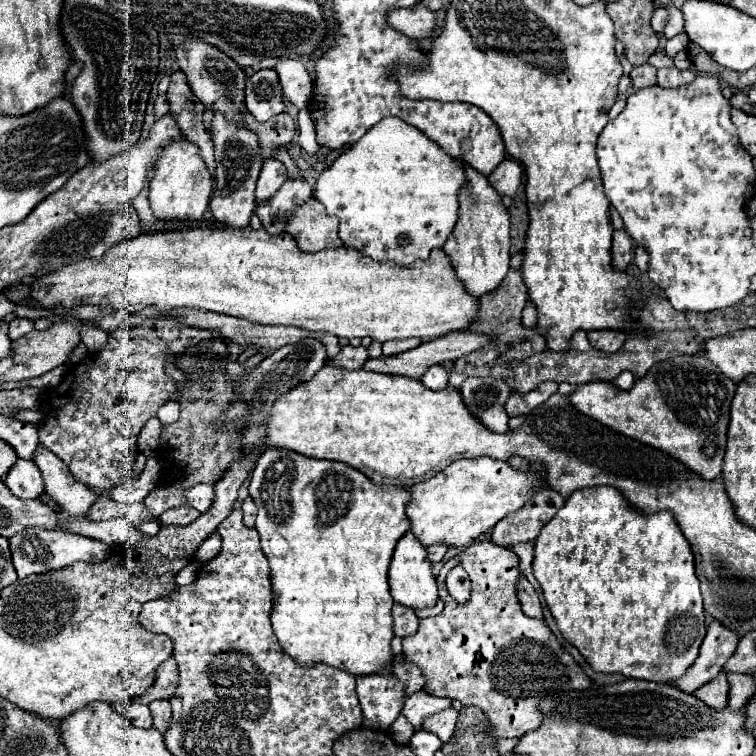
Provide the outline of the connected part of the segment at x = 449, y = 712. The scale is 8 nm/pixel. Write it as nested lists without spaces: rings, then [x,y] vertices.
[[[446,708],[442,712],[436,712],[432,716],[428,716],[424,722],[422,722],[422,728],[436,734],[442,742],[448,742],[454,734],[454,724],[456,724],[456,716],[458,712],[454,708]]]

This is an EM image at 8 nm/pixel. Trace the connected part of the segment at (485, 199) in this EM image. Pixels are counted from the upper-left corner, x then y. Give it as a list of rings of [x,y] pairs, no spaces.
[[[466,166],[464,172],[468,178],[468,188],[460,194],[460,220],[448,244],[444,246],[444,252],[450,258],[456,276],[464,284],[464,290],[470,292],[470,296],[474,298],[480,298],[494,292],[508,272],[510,220],[506,208],[500,204],[498,192],[490,188],[488,178],[480,176],[480,172],[472,172]]]

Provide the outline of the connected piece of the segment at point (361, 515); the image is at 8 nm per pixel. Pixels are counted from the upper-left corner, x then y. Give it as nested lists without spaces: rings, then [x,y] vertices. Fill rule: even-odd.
[[[268,448],[256,462],[258,466],[252,472],[250,478],[250,496],[254,498],[256,506],[258,506],[258,518],[256,518],[256,530],[262,538],[262,550],[266,554],[266,558],[270,560],[270,568],[272,568],[272,592],[274,592],[274,606],[272,606],[272,628],[274,634],[282,646],[282,650],[296,660],[298,666],[312,666],[318,662],[324,662],[332,668],[350,672],[354,676],[364,676],[364,674],[376,674],[380,672],[380,668],[384,668],[388,662],[394,660],[392,648],[390,648],[390,640],[392,640],[392,596],[390,596],[390,588],[388,588],[388,566],[392,560],[392,552],[396,548],[396,542],[406,534],[408,526],[408,518],[404,518],[404,508],[408,504],[408,488],[402,486],[378,486],[372,484],[362,472],[342,464],[342,462],[330,462],[330,460],[314,460],[302,454],[296,454],[292,450],[286,448]],[[284,546],[286,552],[282,556],[274,554],[274,548]]]

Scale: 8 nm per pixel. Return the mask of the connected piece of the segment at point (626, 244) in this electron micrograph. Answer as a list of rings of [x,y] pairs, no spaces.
[[[616,230],[614,232],[612,258],[614,258],[614,268],[616,270],[624,270],[630,264],[630,260],[632,260],[632,238],[626,234],[626,230]]]

